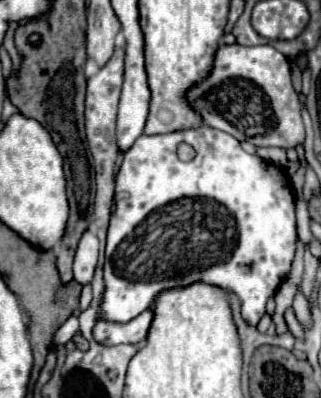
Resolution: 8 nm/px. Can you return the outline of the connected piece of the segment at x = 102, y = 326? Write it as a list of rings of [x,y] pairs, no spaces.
[[[153,309],[143,311],[139,317],[127,321],[127,323],[107,323],[107,321],[97,321],[93,333],[99,343],[105,345],[119,345],[119,343],[133,343],[133,345],[143,345],[147,339],[147,331],[153,321]]]

